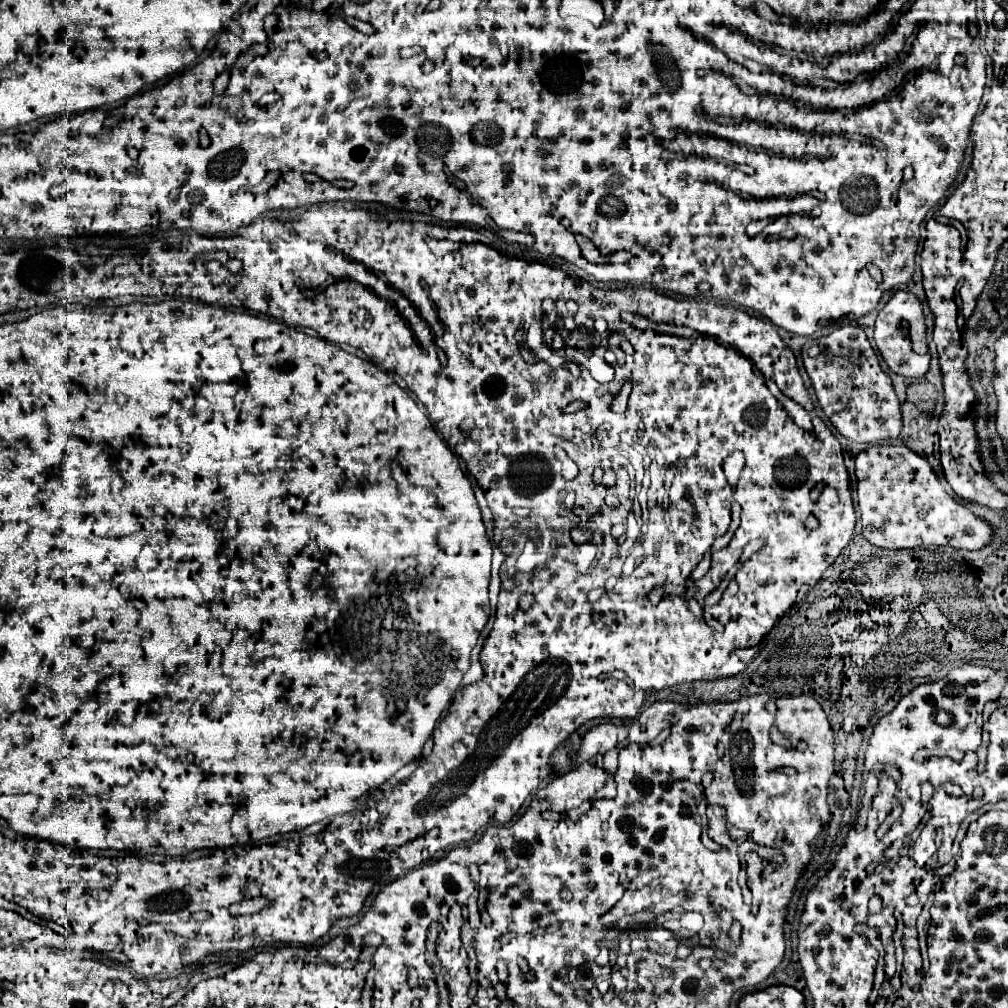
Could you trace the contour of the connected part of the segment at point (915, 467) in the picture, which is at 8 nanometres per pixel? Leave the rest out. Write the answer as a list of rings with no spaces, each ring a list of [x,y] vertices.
[[[882,442],[860,452],[856,456],[856,480],[862,534],[878,548],[900,550],[926,544],[948,544],[954,548],[980,550],[994,540],[994,528],[990,522],[960,504],[934,474],[932,466],[906,446]]]

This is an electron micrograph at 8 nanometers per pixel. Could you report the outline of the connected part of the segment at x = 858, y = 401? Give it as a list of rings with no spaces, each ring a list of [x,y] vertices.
[[[838,328],[828,336],[808,340],[802,348],[802,362],[824,414],[844,438],[866,444],[898,438],[902,430],[900,402],[862,330]]]

